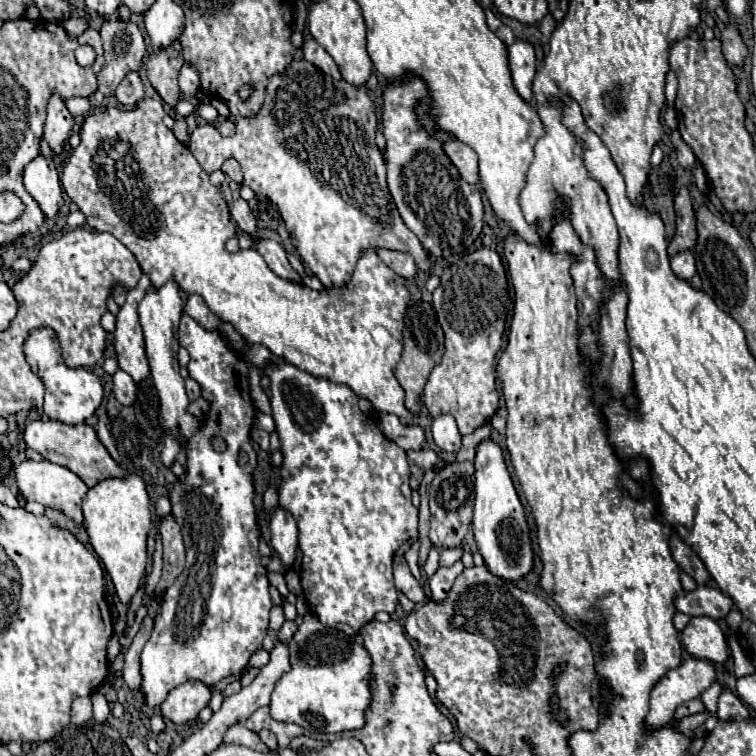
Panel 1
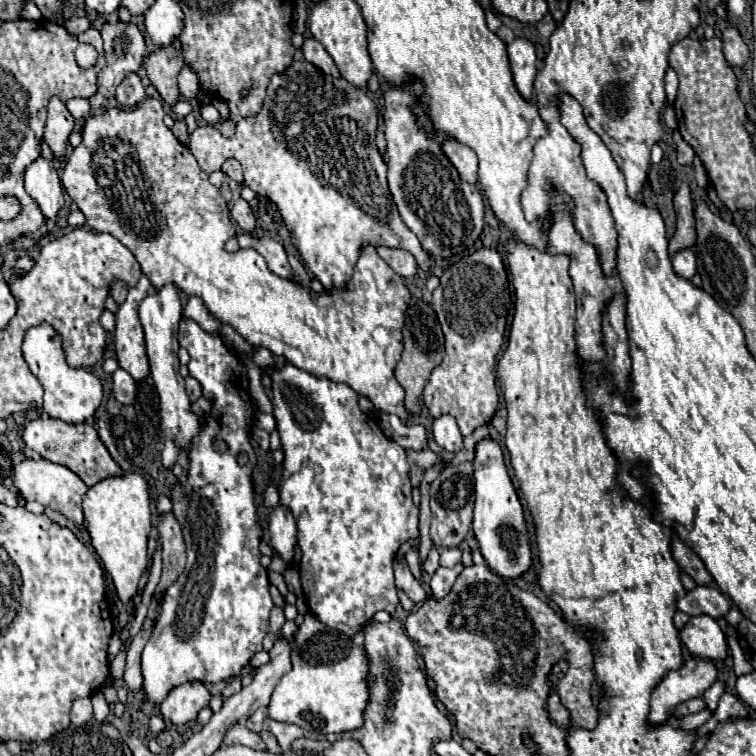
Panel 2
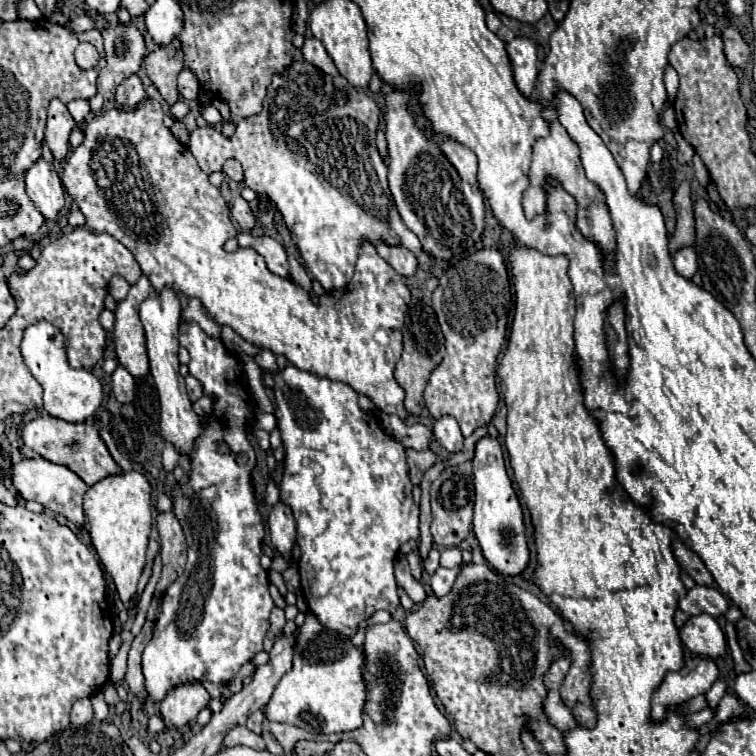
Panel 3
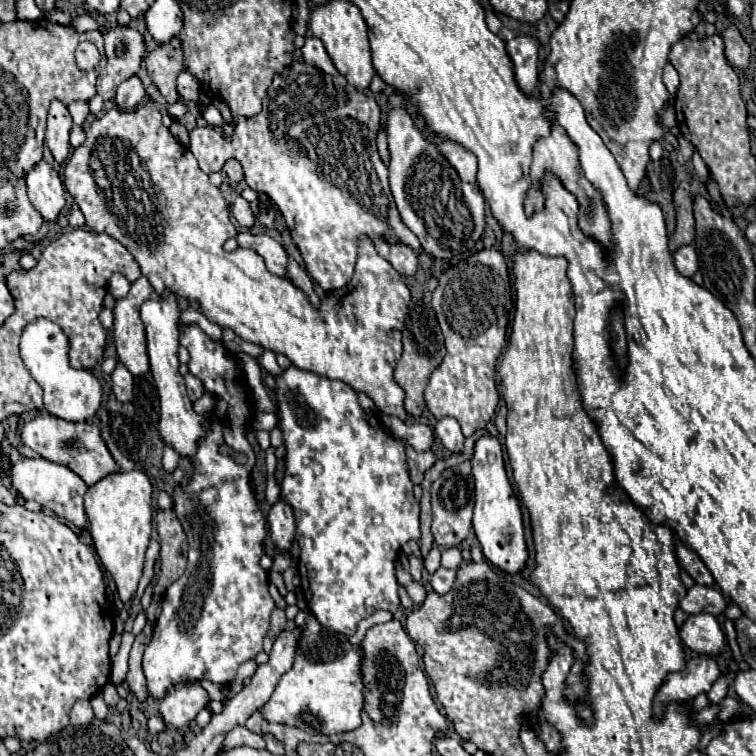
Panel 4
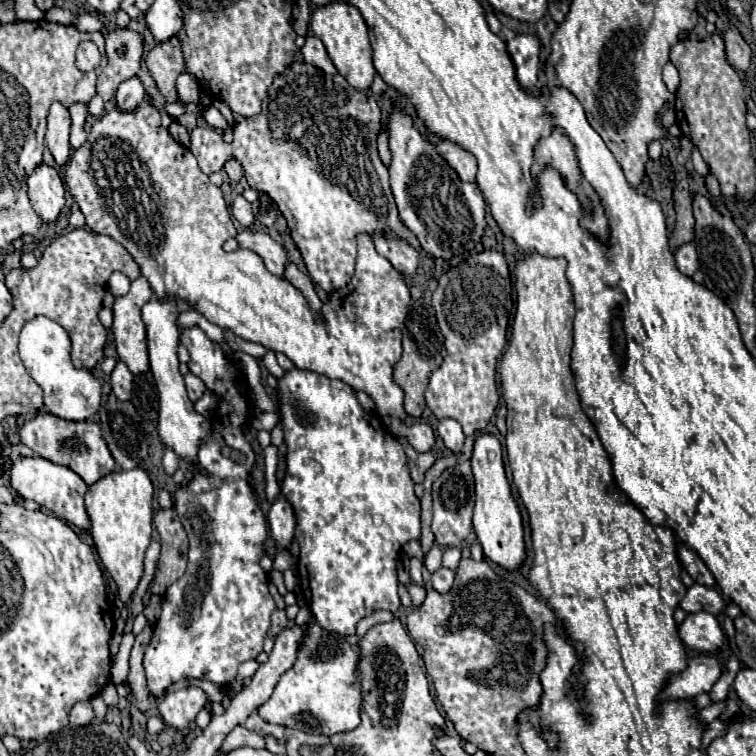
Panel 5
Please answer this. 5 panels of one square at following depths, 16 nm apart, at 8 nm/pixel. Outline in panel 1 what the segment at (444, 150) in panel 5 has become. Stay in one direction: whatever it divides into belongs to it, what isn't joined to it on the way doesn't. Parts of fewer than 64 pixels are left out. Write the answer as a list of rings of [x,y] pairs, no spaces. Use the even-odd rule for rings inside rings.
[[[448,140],[442,144],[446,156],[452,160],[452,164],[458,168],[462,180],[468,184],[478,184],[478,156],[472,152],[470,146],[458,142],[458,140]]]

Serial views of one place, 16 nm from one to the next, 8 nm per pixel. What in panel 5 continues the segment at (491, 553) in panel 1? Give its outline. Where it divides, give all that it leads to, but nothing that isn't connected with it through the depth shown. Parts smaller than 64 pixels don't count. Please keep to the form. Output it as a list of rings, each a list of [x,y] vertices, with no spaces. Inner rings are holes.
[[[492,432],[480,434],[474,442],[474,452],[470,462],[476,482],[476,508],[474,508],[476,536],[484,548],[484,554],[492,562],[504,566],[506,570],[516,570],[524,560],[524,532],[518,504],[512,498],[512,490],[506,480],[500,440]]]

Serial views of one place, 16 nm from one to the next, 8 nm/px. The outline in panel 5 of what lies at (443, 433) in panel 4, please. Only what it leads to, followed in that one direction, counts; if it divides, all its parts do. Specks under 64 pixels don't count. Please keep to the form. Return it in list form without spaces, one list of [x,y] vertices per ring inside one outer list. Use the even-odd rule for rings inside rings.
[[[446,418],[446,420],[440,420],[438,424],[438,436],[444,440],[446,448],[452,450],[454,454],[458,454],[462,450],[462,444],[464,444],[464,432],[460,428],[460,424],[452,418]]]

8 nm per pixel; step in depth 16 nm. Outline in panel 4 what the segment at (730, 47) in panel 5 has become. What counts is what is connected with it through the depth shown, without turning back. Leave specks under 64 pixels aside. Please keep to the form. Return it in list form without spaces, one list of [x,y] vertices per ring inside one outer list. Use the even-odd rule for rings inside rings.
[[[728,28],[722,32],[722,38],[724,38],[724,44],[726,44],[726,58],[728,62],[734,66],[734,68],[740,68],[740,70],[746,70],[748,64],[750,64],[750,56],[752,56],[752,50],[750,46],[744,42],[744,38],[740,36],[738,28]]]

